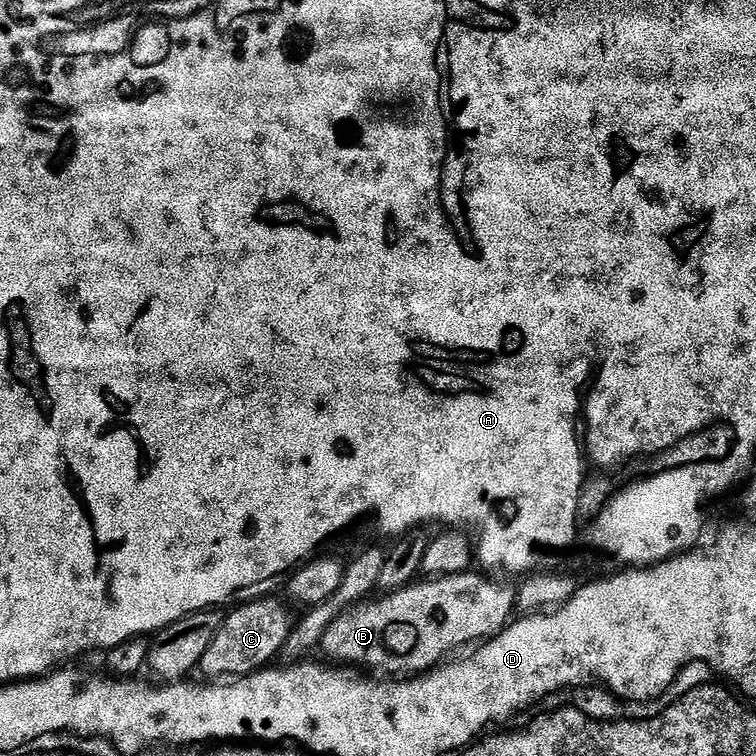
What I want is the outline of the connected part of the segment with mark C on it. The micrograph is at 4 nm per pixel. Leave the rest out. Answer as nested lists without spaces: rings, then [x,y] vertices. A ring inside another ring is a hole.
[[[269,594],[258,600],[250,600],[241,603],[232,613],[224,616],[222,626],[218,630],[218,634],[214,634],[214,642],[210,642],[210,650],[206,650],[206,654],[202,654],[202,662],[199,666],[201,673],[205,672],[208,678],[239,678],[242,676],[251,676],[254,672],[259,672],[265,666],[271,665],[272,660],[278,657],[284,651],[284,643],[290,638],[294,627],[294,616],[292,620],[293,609],[289,607],[283,599],[275,600],[275,595]]]

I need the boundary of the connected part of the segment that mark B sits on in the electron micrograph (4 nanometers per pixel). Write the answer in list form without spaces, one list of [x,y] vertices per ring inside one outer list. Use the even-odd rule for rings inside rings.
[[[476,570],[437,575],[435,578],[413,582],[406,588],[399,588],[397,592],[381,595],[381,600],[372,598],[367,602],[354,604],[341,616],[336,616],[334,622],[330,622],[324,637],[320,639],[319,651],[325,652],[329,661],[339,662],[344,666],[359,666],[364,670],[372,667],[373,673],[387,674],[392,678],[411,678],[423,674],[437,667],[447,657],[444,656],[447,652],[452,652],[463,644],[475,645],[477,642],[491,640],[503,628],[508,627],[516,608],[517,589],[507,588],[496,580],[499,579]]]

